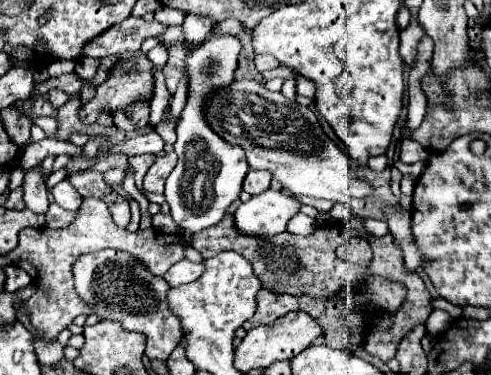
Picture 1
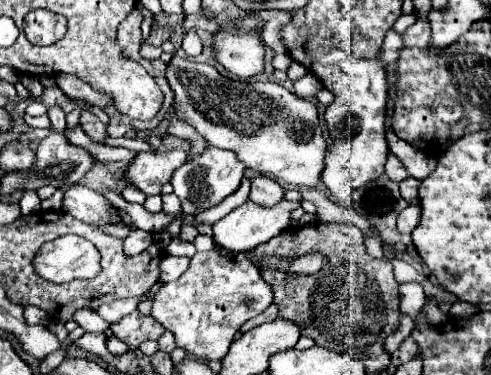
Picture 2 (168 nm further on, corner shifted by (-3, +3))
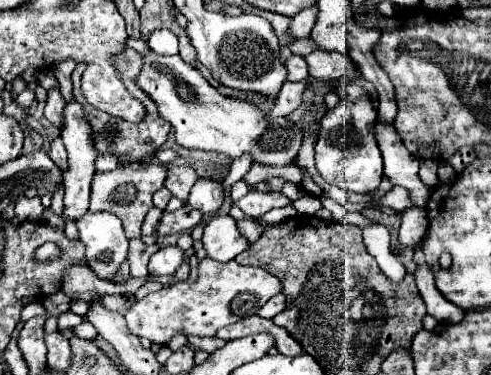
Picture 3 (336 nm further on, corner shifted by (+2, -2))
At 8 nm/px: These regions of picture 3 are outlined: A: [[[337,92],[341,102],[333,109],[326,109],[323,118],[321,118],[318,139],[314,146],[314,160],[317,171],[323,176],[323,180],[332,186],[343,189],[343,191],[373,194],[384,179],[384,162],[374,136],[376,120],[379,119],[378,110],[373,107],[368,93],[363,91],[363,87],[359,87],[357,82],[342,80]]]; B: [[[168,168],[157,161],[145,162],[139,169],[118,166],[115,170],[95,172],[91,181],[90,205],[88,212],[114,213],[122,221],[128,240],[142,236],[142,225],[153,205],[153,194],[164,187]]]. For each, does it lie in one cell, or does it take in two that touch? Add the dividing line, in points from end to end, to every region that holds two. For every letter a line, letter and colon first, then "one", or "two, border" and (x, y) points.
A: one
B: one

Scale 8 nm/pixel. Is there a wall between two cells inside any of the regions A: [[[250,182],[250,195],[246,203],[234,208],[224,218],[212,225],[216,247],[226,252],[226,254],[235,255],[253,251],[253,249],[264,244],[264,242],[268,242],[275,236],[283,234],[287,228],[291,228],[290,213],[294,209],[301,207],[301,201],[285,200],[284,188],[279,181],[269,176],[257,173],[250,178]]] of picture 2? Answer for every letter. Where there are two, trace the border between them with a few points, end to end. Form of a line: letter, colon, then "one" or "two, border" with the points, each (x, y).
A: two, border (249, 198), (252, 202), (264, 206), (270, 206), (283, 199)

